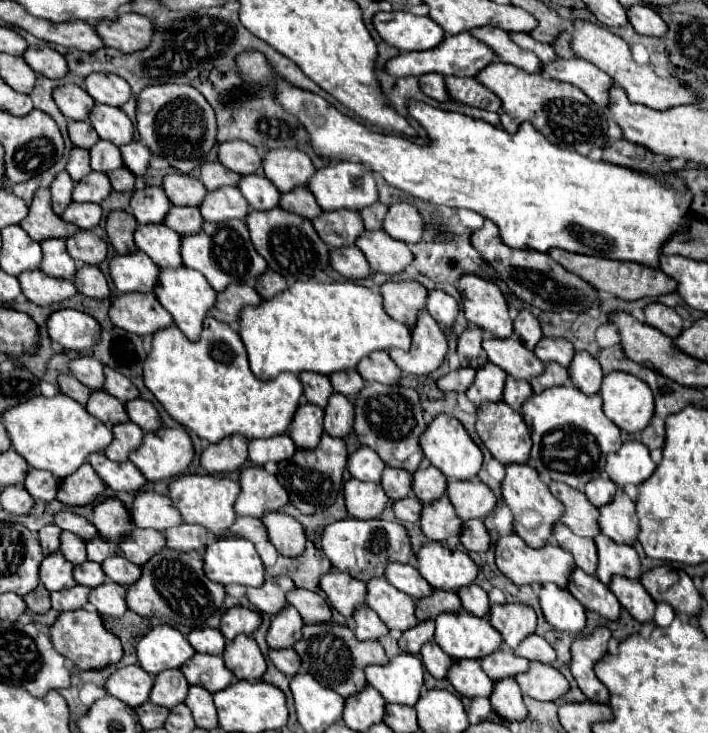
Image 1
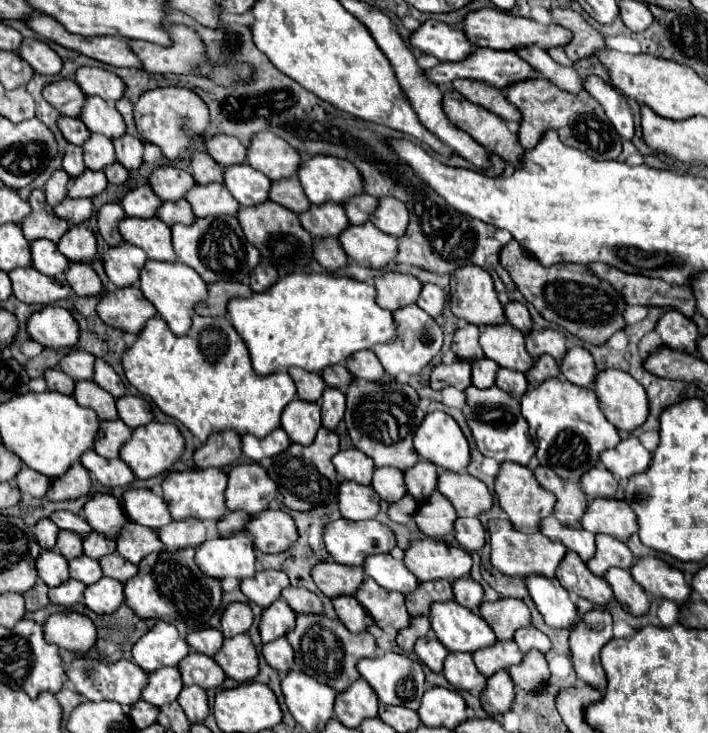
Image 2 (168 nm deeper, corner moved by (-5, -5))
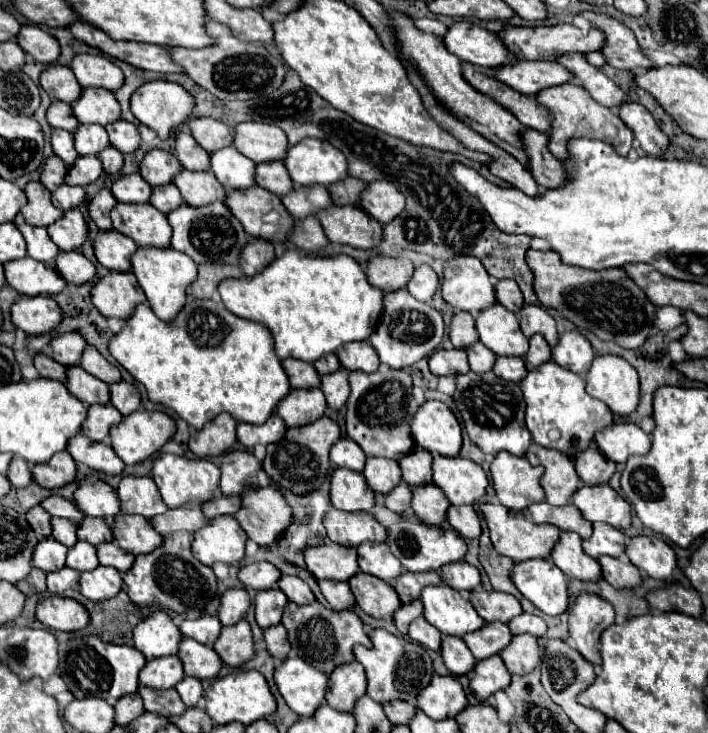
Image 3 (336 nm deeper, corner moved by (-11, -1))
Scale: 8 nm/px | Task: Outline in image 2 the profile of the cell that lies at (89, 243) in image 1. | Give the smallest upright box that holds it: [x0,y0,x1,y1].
[57,224,97,262]

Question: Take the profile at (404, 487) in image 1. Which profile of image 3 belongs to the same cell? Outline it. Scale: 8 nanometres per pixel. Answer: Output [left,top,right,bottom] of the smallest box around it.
[363,458,401,494]

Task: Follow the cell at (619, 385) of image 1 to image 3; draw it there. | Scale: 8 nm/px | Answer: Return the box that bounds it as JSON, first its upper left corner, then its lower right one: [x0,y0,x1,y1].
[585,356,639,418]

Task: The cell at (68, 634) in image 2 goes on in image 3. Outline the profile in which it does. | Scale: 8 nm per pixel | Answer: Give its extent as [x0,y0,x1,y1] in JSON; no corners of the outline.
[37,596,89,632]

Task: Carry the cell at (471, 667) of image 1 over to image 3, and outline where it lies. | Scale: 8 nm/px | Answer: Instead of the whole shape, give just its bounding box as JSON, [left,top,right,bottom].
[441,636,477,676]

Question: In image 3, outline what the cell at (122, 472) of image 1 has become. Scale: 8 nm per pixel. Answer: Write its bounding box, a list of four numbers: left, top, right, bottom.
[67,436,125,476]

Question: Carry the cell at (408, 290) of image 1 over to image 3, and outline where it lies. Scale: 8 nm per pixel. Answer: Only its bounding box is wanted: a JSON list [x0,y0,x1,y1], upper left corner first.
[365,256,415,292]

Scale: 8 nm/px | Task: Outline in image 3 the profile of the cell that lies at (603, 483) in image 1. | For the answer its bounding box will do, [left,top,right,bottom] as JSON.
[575,448,615,486]

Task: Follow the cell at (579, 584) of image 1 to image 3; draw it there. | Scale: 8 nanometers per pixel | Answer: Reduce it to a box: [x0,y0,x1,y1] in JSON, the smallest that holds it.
[551,532,601,582]

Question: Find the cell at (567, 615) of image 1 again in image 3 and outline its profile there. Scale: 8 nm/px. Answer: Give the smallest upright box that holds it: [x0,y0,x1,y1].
[513,560,569,616]

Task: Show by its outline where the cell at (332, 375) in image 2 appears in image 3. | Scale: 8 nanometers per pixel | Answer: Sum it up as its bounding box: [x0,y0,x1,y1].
[313,354,341,376]

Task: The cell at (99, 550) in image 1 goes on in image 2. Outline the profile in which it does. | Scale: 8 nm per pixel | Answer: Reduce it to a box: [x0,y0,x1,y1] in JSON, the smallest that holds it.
[83,532,115,560]

